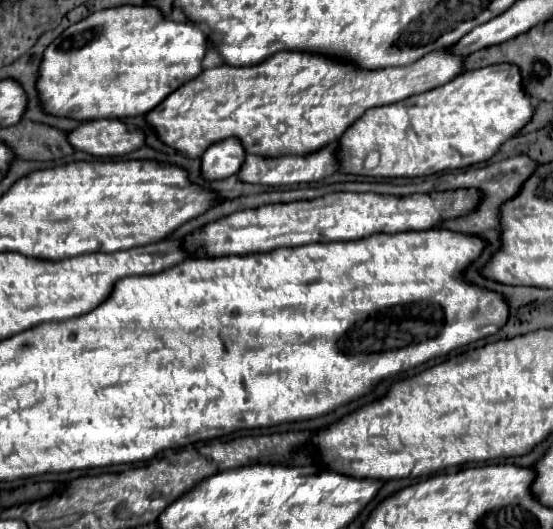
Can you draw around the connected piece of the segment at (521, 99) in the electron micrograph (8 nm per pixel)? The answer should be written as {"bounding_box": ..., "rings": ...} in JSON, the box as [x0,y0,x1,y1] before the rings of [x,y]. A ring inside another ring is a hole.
{"bounding_box":[335,63,535,177],"rings":[[[501,63],[461,73],[447,81],[447,85],[429,89],[425,93],[407,97],[385,107],[373,107],[363,117],[359,117],[359,121],[355,121],[355,125],[351,125],[347,133],[343,133],[335,149],[339,171],[365,177],[427,177],[447,169],[471,167],[489,161],[497,153],[497,149],[533,117],[533,113],[535,103],[523,93],[519,67]],[[369,151],[377,151],[381,157],[379,165],[371,171],[363,167],[365,155]]]}

